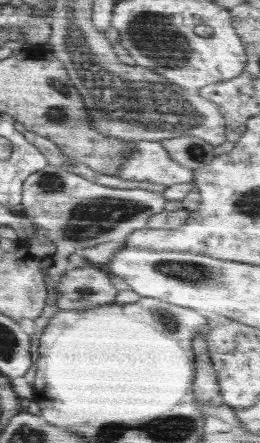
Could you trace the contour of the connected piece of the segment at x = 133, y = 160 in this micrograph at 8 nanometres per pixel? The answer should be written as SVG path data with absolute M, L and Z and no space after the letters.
M136 141L136 151L122 161L118 175L124 181L148 181L165 186L192 182L193 170L172 160L161 142Z

